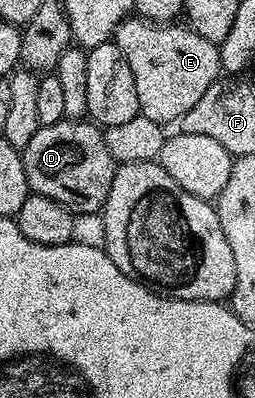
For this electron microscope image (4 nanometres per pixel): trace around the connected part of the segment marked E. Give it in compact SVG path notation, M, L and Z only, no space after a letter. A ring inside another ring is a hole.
M129 17L116 26L114 36L118 49L122 49L122 57L126 57L126 65L130 65L130 73L134 73L134 89L138 89L140 114L161 125L179 124L180 118L194 109L194 104L204 96L206 89L210 89L210 85L214 85L214 81L222 75L219 46L206 41L206 37L187 25L176 26L180 25L149 23L146 19Z

